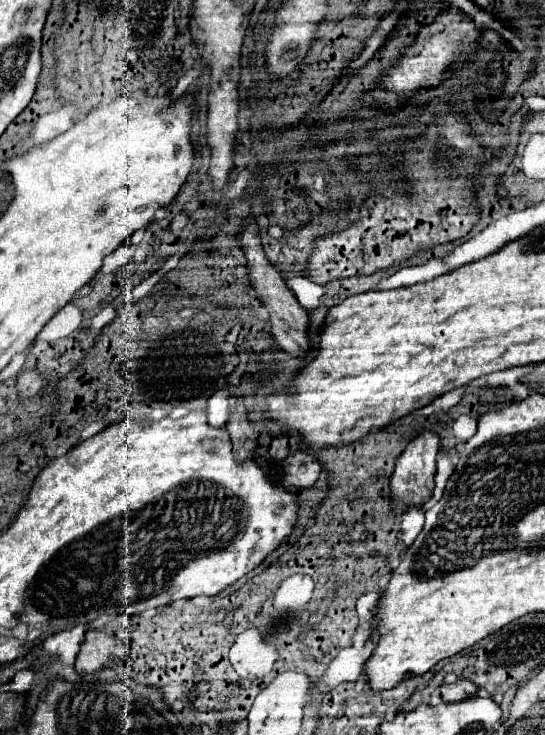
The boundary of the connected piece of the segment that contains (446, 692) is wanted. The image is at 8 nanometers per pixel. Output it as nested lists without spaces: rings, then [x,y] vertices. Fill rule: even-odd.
[[[461,678],[461,680],[453,682],[453,684],[443,684],[439,690],[441,690],[443,700],[449,702],[449,704],[453,704],[453,702],[461,702],[461,700],[467,700],[467,698],[475,696],[479,688],[477,688],[475,682]]]

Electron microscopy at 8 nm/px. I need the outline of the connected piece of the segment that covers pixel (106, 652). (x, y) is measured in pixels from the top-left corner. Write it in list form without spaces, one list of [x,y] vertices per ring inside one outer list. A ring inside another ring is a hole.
[[[87,630],[85,642],[75,660],[79,674],[95,672],[103,666],[115,666],[129,652],[129,644],[105,630]]]

